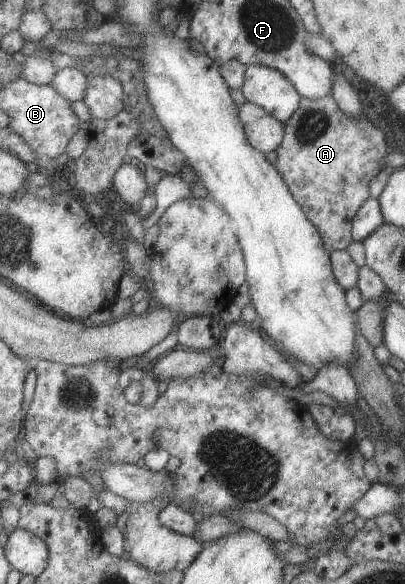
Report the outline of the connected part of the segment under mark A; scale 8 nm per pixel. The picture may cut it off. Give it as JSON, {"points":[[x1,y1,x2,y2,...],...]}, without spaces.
{"points":[[331,95,317,99,300,97,298,108,285,122,284,136,274,150,277,156,274,168,306,218,316,227,328,254,344,250,351,243,352,219,358,207,369,197,368,182,384,168,386,147,384,135,374,123,366,116,357,119,346,116]]}

